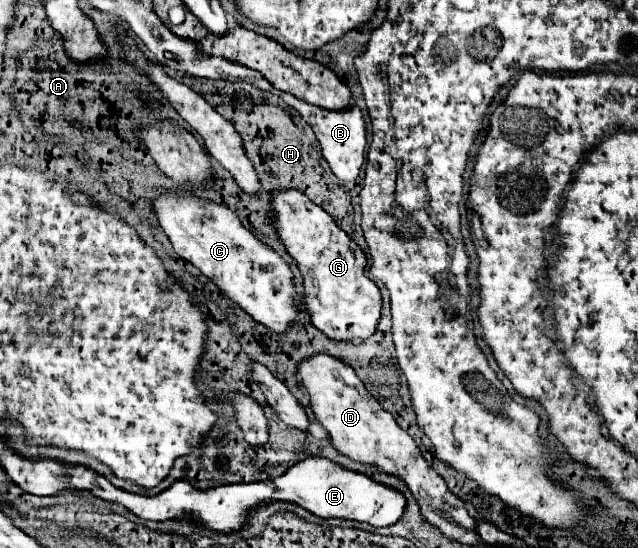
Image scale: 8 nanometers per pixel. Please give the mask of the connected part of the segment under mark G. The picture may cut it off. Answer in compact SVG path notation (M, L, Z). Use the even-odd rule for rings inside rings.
M296 189L276 191L272 207L276 215L272 227L284 241L290 257L298 261L298 269L304 277L306 309L312 315L312 325L334 341L352 341L356 345L374 335L380 321L382 297L376 283L364 275L364 251L322 207L314 205Z

